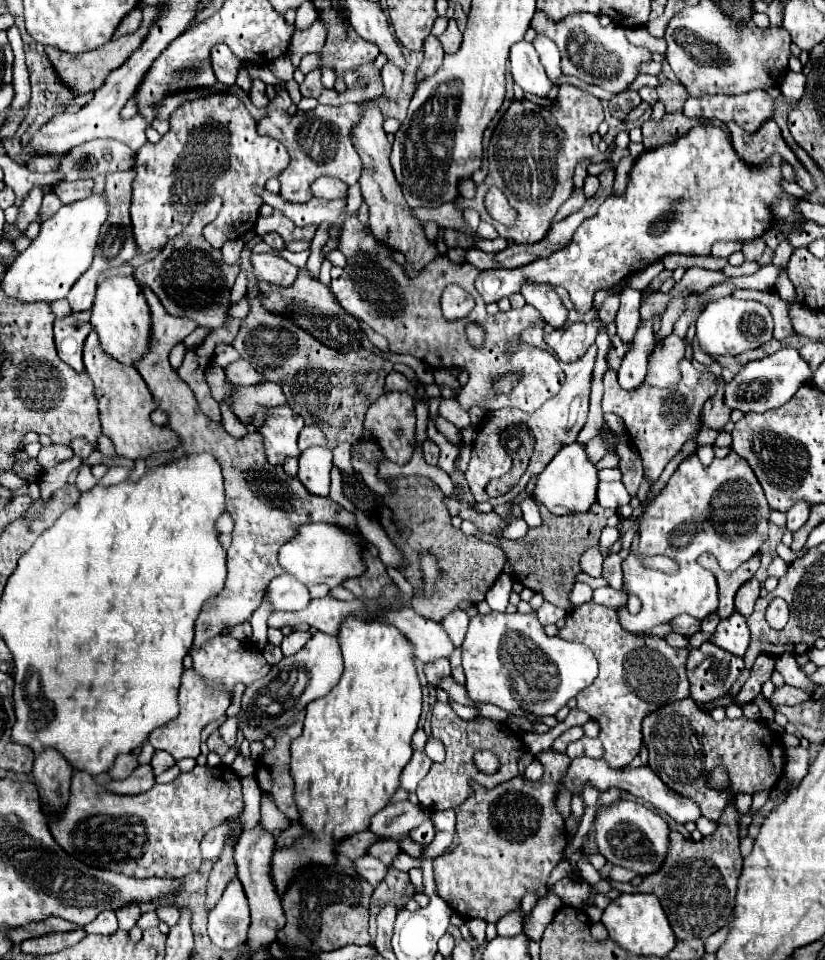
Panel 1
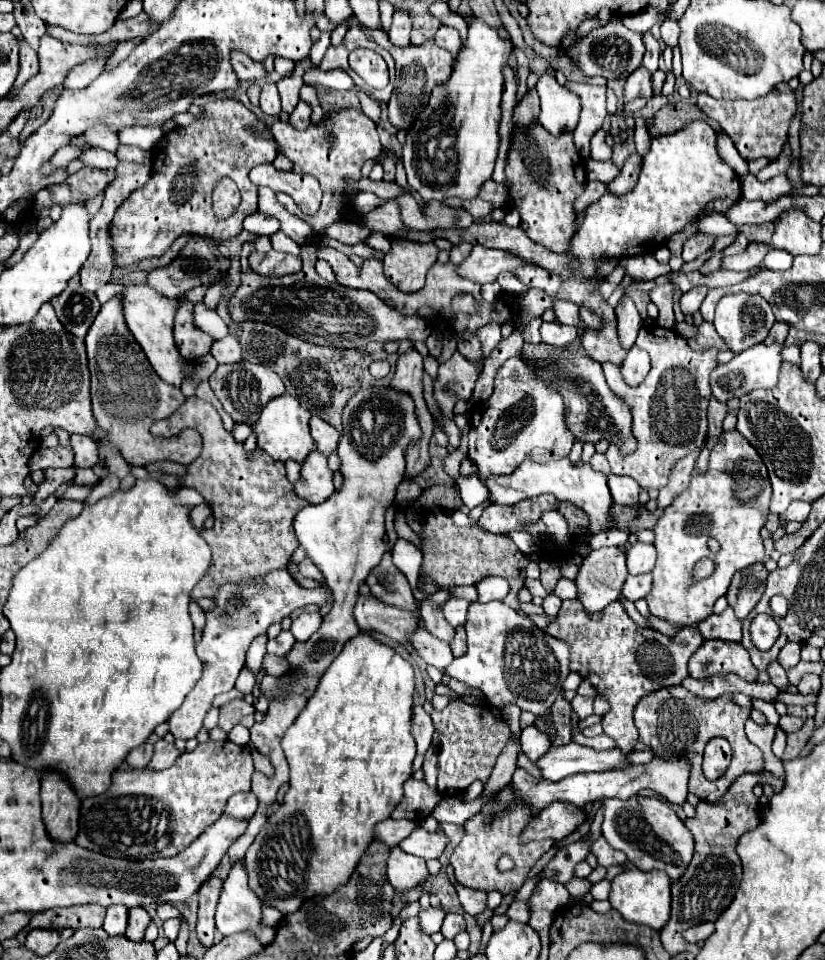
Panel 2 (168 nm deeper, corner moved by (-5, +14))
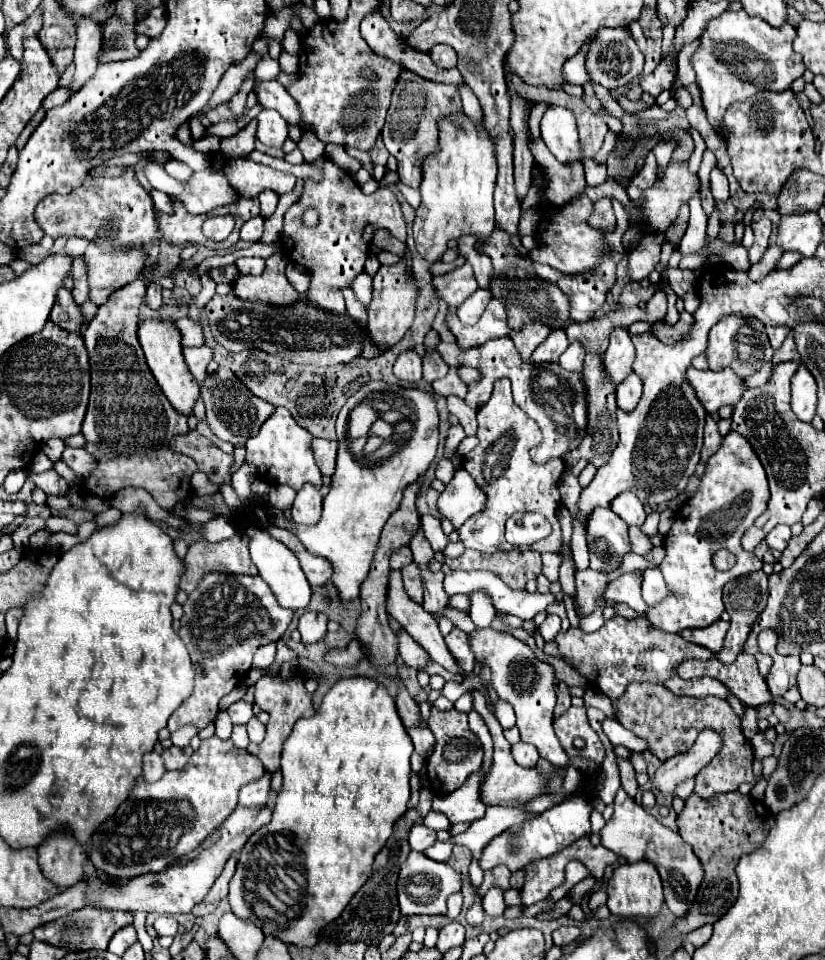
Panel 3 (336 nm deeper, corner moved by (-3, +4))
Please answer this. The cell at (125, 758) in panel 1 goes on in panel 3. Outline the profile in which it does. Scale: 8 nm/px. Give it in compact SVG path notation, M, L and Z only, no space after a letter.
M150 751L144 755L144 767L142 767L142 777L146 781L158 781L166 773L162 757L156 751Z

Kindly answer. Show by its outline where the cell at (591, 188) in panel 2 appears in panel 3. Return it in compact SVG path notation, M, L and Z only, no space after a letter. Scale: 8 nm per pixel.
M606 197L598 199L594 203L594 211L590 215L590 223L592 227L596 229L604 229L604 231L614 231L614 225L616 225L616 217L614 217L614 211L612 211L612 205Z

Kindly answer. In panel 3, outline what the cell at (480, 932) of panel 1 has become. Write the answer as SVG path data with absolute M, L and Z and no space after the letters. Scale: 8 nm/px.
M492 887L484 897L482 897L482 903L484 903L484 911L486 915L490 917L500 917L506 909L504 905L504 897L502 897L502 889L498 887Z

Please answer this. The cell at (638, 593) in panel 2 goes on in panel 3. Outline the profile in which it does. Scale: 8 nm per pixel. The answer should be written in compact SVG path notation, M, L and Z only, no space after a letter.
M646 569L644 581L642 581L642 599L646 601L646 605L656 605L666 595L668 595L668 589L662 579L662 573L658 569Z

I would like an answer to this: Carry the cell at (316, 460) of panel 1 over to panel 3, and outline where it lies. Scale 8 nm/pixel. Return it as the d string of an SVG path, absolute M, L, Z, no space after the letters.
M304 485L296 493L296 499L294 499L294 505L292 505L294 523L304 523L304 525L318 523L320 511L322 511L320 489L316 489L312 485Z

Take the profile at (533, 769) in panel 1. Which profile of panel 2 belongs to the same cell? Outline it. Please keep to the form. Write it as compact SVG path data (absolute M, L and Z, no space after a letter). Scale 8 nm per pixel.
M534 725L522 729L520 743L522 753L524 753L530 761L538 761L538 757L542 757L542 755L550 749L550 741L548 741L548 739L544 737L544 733L540 733Z

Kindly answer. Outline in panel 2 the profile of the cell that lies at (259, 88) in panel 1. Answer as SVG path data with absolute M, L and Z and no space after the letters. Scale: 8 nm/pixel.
M266 83L262 87L262 95L260 95L260 109L266 115L280 115L280 97L278 97L278 89L274 83Z

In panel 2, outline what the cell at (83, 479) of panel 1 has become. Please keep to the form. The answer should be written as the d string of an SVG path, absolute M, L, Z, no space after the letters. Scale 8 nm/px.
M70 485L62 495L60 499L66 499L66 501L84 501L88 497L90 489L88 487L80 487L80 485Z

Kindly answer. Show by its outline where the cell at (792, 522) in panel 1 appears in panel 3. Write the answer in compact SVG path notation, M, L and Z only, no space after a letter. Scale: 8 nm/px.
M778 525L778 527L774 527L774 529L766 535L766 543L768 543L772 549L778 549L778 551L782 551L782 549L786 547L788 539L790 539L790 527L788 527L788 525Z

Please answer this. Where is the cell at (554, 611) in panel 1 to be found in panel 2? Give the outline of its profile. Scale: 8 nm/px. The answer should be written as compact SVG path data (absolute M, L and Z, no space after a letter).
M552 593L552 595L548 595L546 599L544 599L544 603L542 603L542 607L544 607L544 611L546 611L546 615L548 617L556 617L558 615L558 611L560 611L560 599Z

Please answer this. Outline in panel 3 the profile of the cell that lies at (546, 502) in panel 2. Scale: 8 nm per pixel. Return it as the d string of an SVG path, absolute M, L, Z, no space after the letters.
M501 378L494 383L494 391L490 401L478 409L478 433L476 437L480 443L468 455L462 457L464 469L474 477L474 481L486 491L488 505L482 513L472 515L460 529L460 541L468 549L496 553L496 551L512 551L518 549L504 539L504 523L514 513L542 513L552 523L552 533L530 545L530 551L558 551L560 547L560 523L556 519L556 509L560 505L558 481L564 471L564 461L554 459L546 461L544 465L536 465L530 459L530 449L540 445L542 431L538 423L516 407L511 391L511 382L508 378Z

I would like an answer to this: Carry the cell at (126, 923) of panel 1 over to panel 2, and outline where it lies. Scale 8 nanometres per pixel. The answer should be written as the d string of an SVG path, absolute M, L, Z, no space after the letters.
M138 907L138 909L130 909L130 921L128 921L128 929L126 929L126 937L134 943L144 939L144 931L150 923L150 915L146 913L146 909Z

